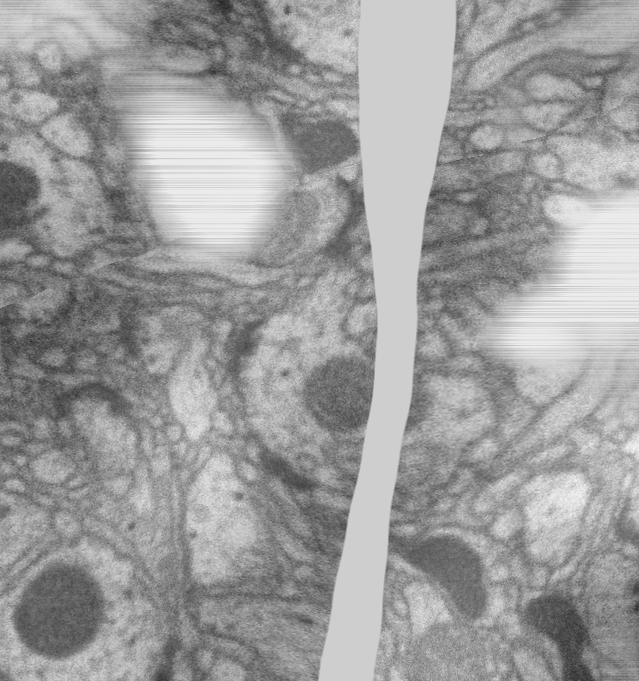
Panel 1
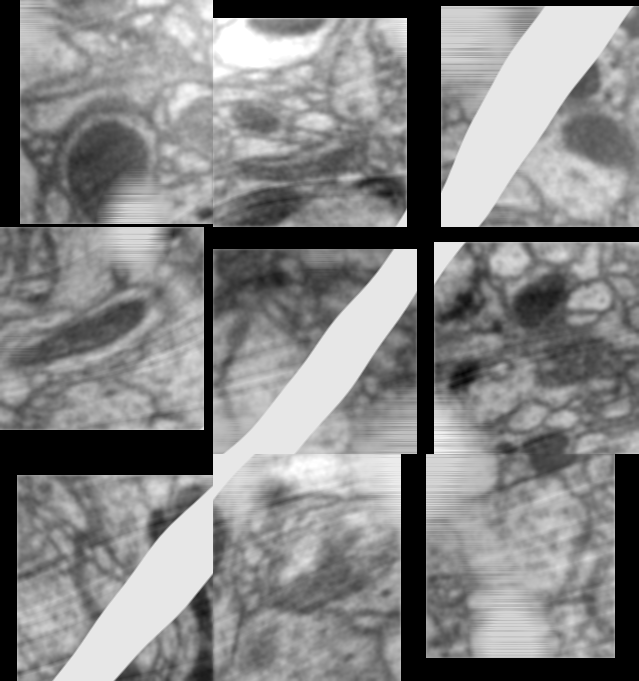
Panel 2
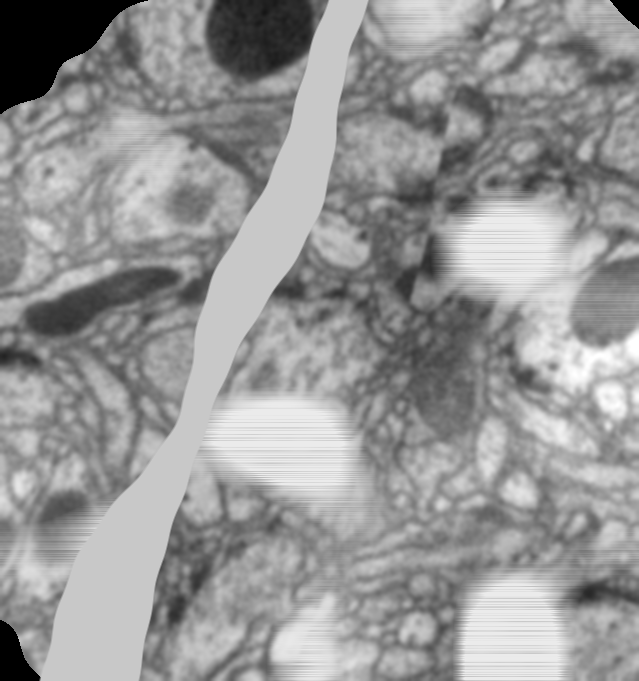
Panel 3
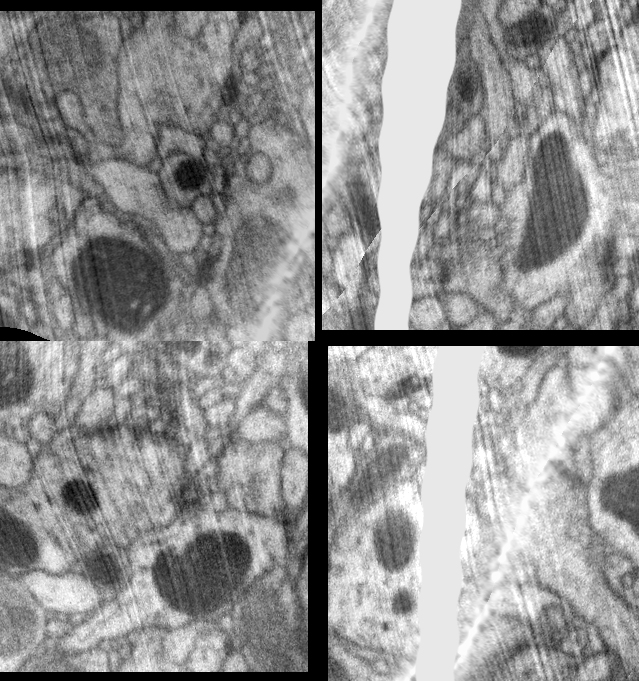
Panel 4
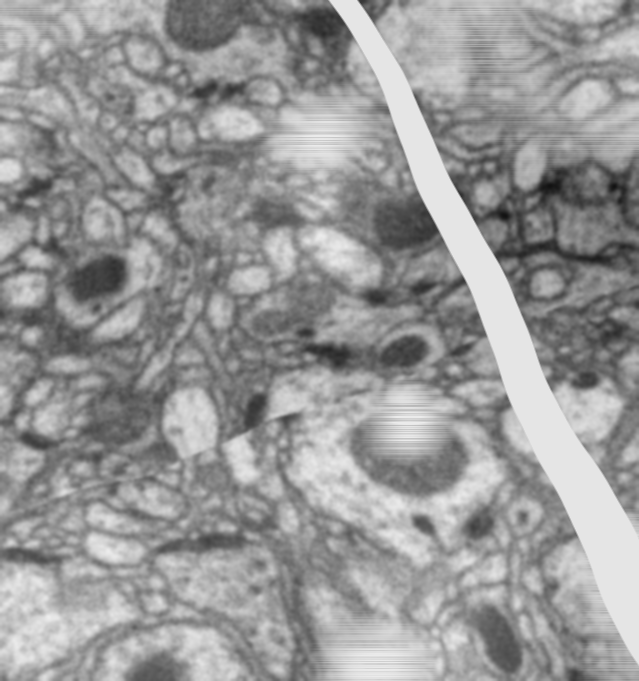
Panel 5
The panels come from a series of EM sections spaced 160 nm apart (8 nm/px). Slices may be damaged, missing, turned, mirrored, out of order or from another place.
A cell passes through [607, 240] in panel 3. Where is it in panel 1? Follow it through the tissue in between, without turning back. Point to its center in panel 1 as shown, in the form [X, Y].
[12, 249]

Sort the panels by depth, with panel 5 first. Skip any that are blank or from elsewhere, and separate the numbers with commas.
5, 1, 3, 4, 2

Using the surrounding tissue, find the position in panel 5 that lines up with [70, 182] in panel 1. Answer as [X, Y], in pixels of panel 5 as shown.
[160, 262]

